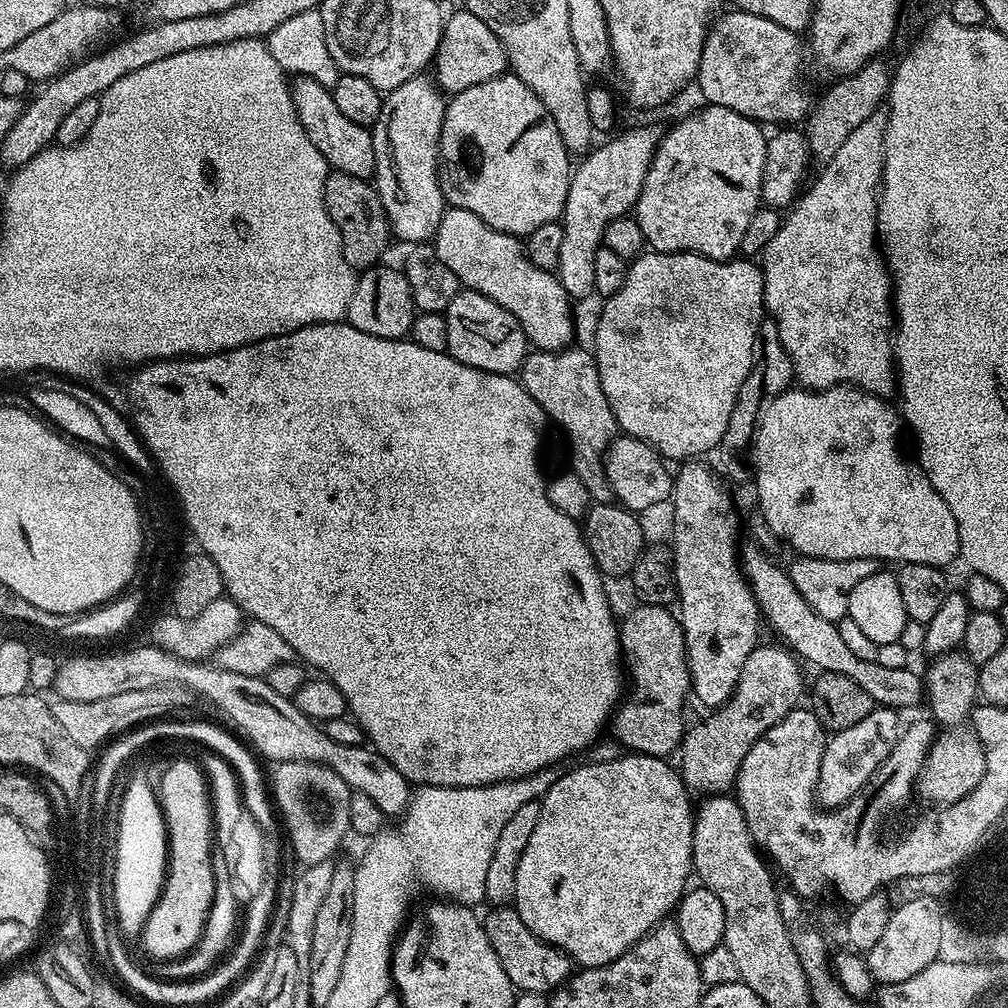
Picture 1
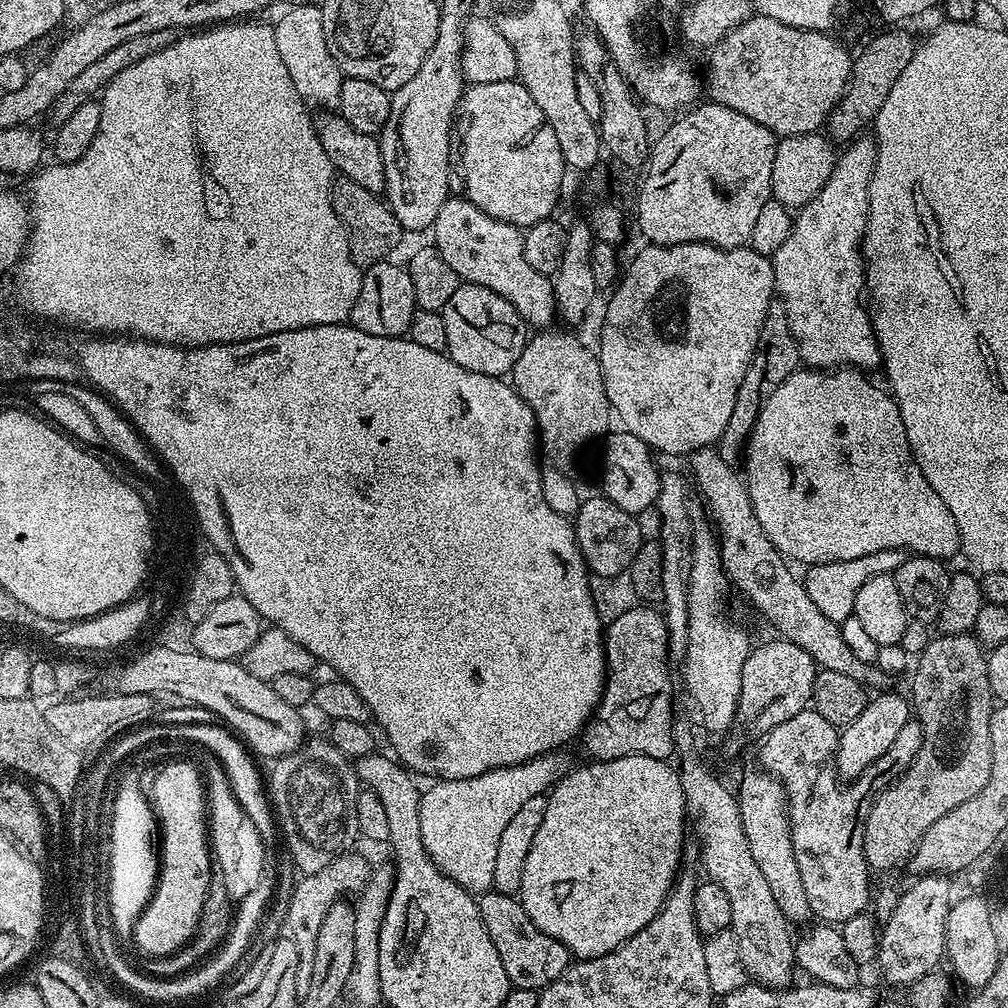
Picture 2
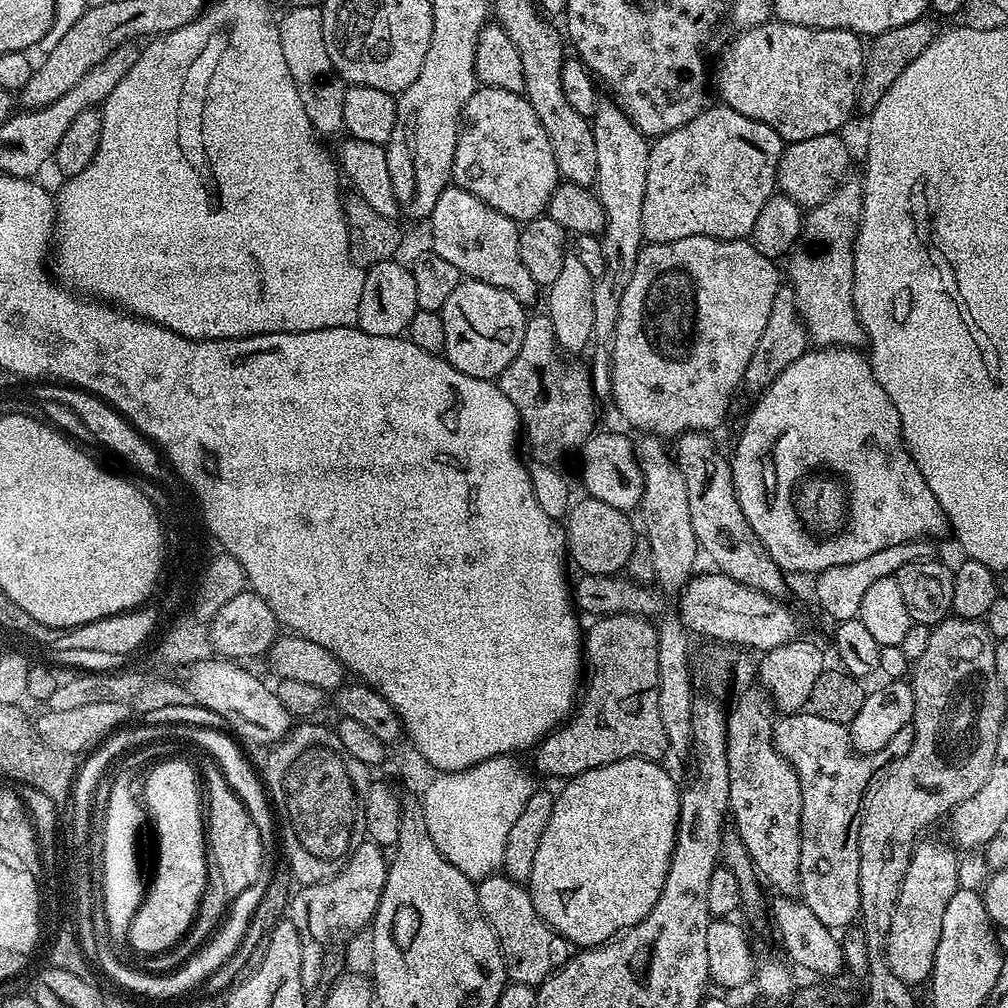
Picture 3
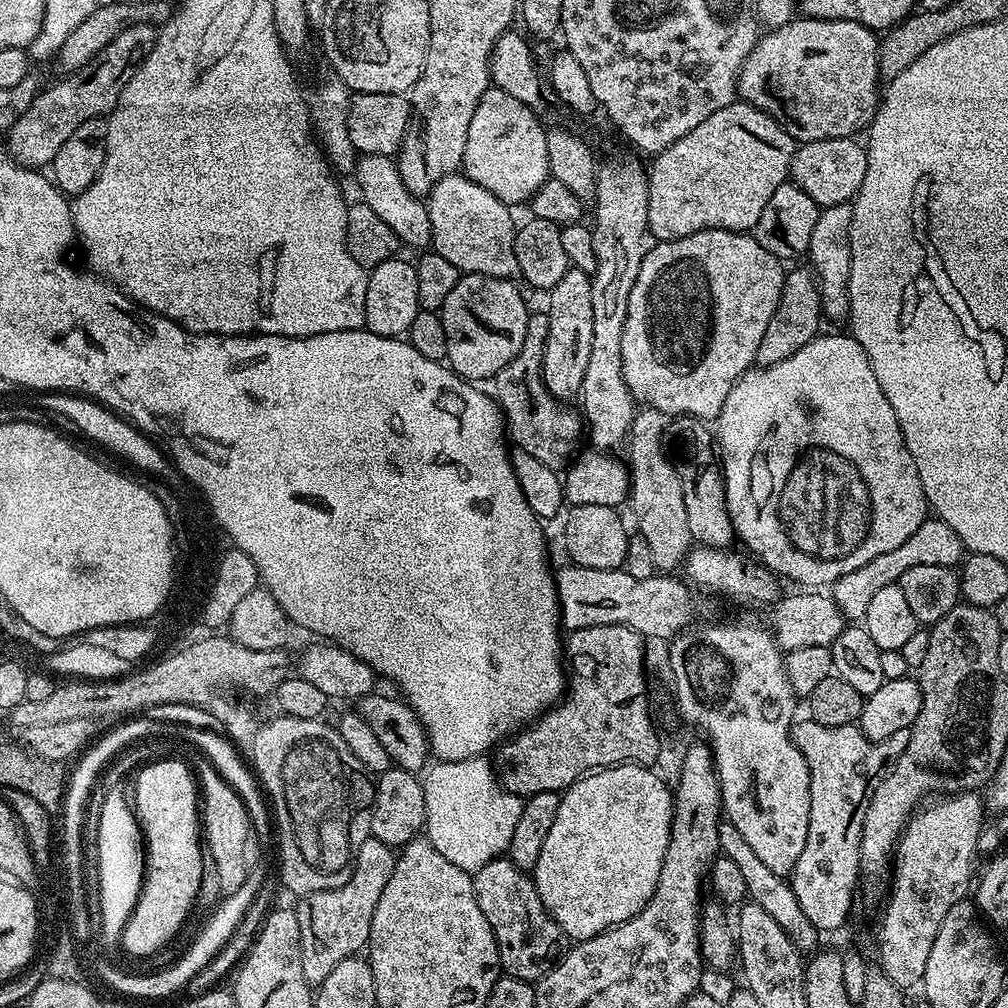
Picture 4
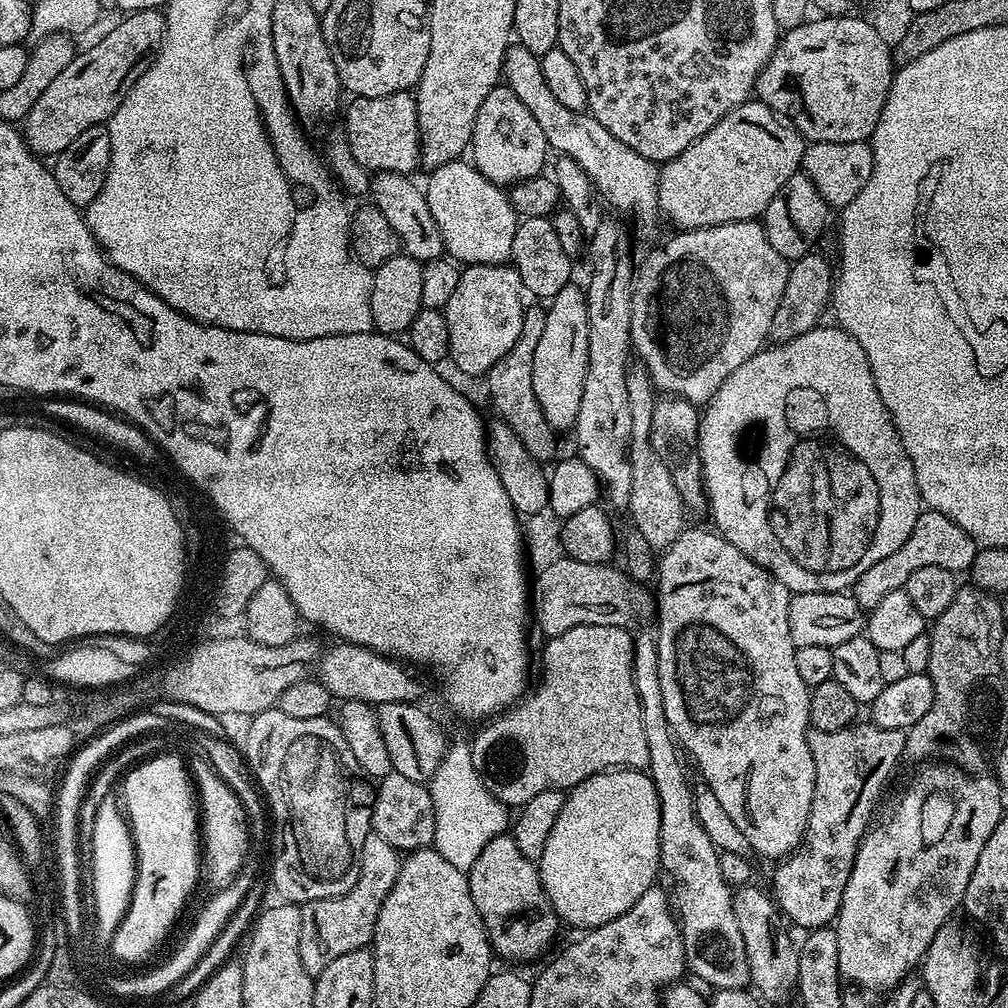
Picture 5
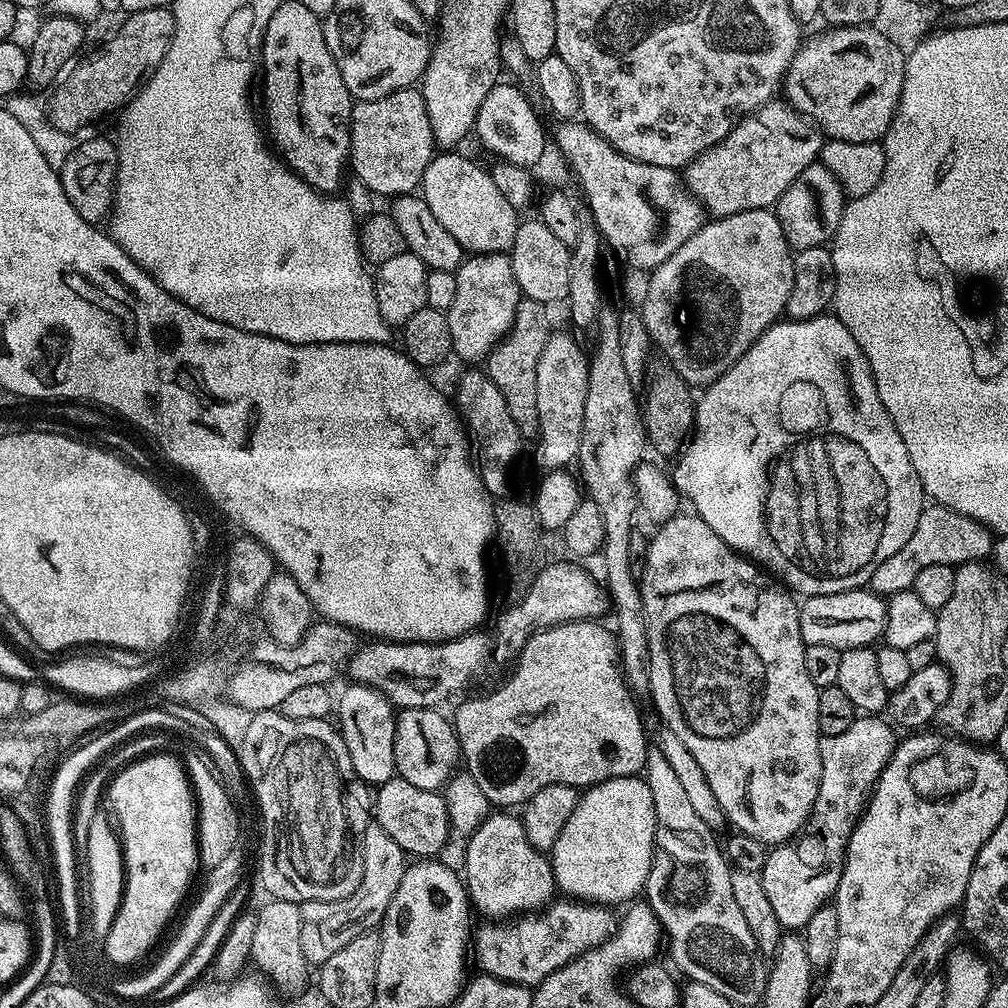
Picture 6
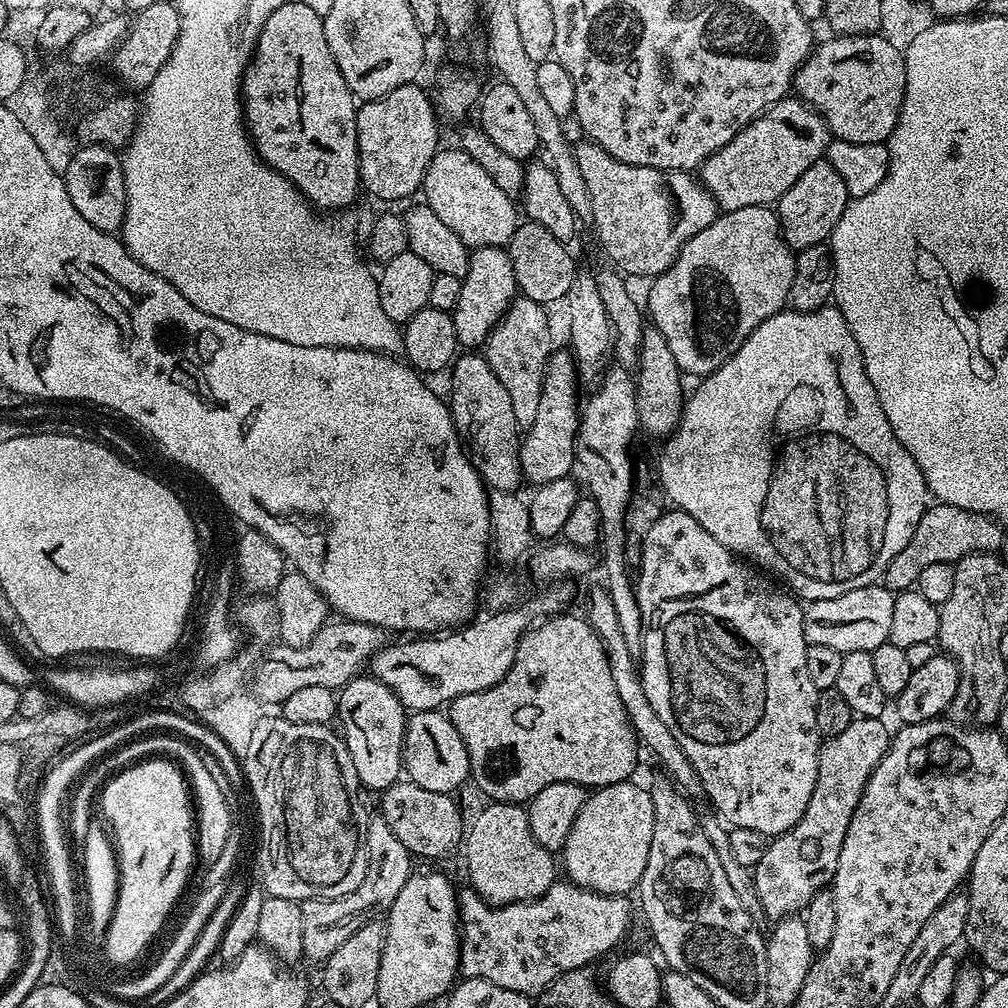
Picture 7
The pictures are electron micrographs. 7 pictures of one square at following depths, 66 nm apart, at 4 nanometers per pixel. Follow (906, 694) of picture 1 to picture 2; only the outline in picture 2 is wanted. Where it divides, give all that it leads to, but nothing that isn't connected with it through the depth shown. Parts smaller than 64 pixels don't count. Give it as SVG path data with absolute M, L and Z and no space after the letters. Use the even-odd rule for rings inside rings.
M711 447L699 448L696 452L689 452L686 463L688 463L689 470L692 471L693 482L700 484L700 492L704 495L709 510L712 511L712 520L716 523L717 534L720 535L720 540L718 539L720 564L728 574L731 587L735 591L737 588L780 631L777 633L783 639L794 642L794 646L802 646L802 650L806 650L806 654L810 654L810 658L816 663L817 669L825 672L846 674L864 685L865 689L868 690L887 689L890 678L886 673L881 668L877 668L875 664L862 662L850 650L850 646L846 646L842 642L840 626L835 624L833 620L828 620L826 614L822 614L822 610L818 610L818 606L814 606L814 602L810 602L810 594L806 594L803 583L798 579L798 576L795 576L787 568L789 565L786 563L785 557L781 556L780 552L766 538L764 531L758 526L755 516L752 515L751 507L748 505L748 494L745 485L742 483L741 477L740 480L736 477L737 469L733 465L726 463L720 457L719 451L713 450Z

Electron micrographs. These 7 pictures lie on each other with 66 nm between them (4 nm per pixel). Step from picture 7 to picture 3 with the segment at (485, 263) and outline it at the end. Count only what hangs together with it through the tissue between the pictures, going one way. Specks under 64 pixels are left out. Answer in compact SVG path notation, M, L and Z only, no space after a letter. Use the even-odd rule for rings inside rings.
M461 279L456 288L450 290L450 298L446 298L446 302L438 311L442 318L442 330L446 334L443 355L448 363L454 366L454 370L470 378L495 381L504 373L506 366L510 366L510 362L522 346L522 334L526 323L523 306L516 301L514 293L507 292L504 288L495 288L487 279Z

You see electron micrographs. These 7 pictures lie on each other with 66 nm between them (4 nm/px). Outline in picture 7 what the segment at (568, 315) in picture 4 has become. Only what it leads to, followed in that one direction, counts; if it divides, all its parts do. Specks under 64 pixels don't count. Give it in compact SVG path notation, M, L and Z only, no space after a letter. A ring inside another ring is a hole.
M553 351L544 365L542 398L538 398L538 415L534 418L534 426L527 429L526 435L519 441L520 474L532 486L568 476L571 468L574 468L582 411L582 400L576 397L576 384L578 369L571 351Z

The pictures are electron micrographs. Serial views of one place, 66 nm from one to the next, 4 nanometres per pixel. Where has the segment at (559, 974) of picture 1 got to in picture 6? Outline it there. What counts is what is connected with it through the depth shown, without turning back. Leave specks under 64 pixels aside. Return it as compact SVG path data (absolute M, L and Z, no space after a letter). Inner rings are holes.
M504 810L497 813L497 816L490 814L466 842L462 879L471 907L479 915L481 912L488 916L484 918L504 922L521 914L539 913L553 903L555 896L552 895L557 895L558 889L552 861L545 853L530 846L523 819Z

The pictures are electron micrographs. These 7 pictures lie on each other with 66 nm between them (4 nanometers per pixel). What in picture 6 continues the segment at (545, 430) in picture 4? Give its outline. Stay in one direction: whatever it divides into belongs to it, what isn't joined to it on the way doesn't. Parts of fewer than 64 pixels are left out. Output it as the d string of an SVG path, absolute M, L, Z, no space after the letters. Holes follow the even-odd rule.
M521 299L518 310L514 314L512 328L505 339L501 340L491 354L486 357L486 373L494 386L502 392L506 407L517 423L518 430L524 438L535 437L540 431L538 426L538 410L536 409L536 370L538 358L542 354L542 346L546 346L548 337L554 331L552 320L548 317L549 305L533 300Z

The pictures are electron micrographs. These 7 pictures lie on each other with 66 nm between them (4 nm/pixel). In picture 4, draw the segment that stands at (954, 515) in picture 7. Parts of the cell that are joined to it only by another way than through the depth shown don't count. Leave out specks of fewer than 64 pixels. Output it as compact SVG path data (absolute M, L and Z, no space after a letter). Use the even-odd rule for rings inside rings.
M929 518L922 522L922 526L918 526L918 530L914 530L914 534L910 534L910 538L906 538L906 542L902 542L902 546L889 550L887 554L878 554L878 558L866 562L866 566L858 566L858 570L838 578L836 583L831 585L830 595L838 610L842 610L845 621L860 622L866 614L866 606L870 606L871 599L874 598L874 594L878 594L878 590L882 590L882 586L899 582L902 574L906 574L906 570L914 566L952 568L961 563L965 552L965 546L958 534L954 534L954 530L946 526L944 520Z

